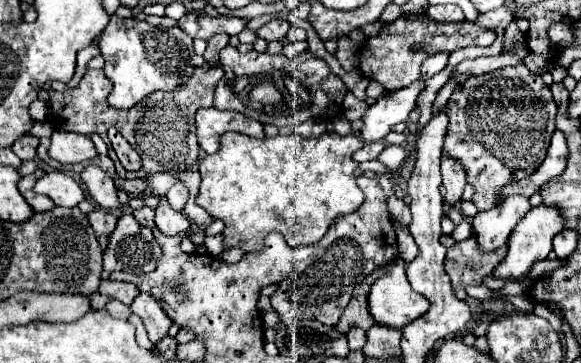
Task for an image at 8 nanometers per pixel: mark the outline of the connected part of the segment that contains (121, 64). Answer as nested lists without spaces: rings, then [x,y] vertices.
[[[112,16],[110,24],[104,28],[98,40],[98,46],[106,60],[104,74],[114,84],[108,96],[108,104],[118,110],[136,106],[156,90],[176,90],[184,86],[184,78],[190,78],[194,72],[192,38],[188,38],[188,34],[180,28],[152,26],[134,18],[122,20],[118,16]]]

